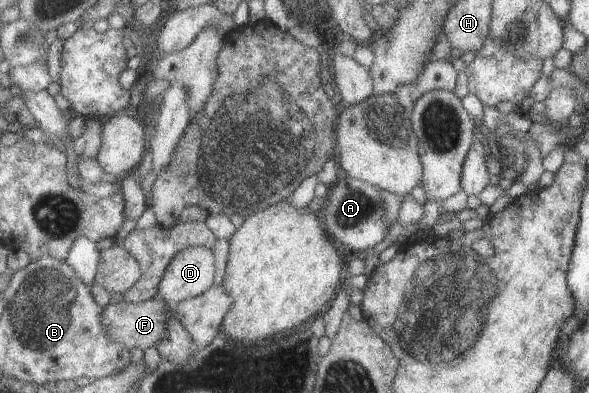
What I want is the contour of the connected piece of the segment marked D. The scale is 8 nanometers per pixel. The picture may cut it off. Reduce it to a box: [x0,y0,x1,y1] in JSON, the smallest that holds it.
[159,246,216,304]

